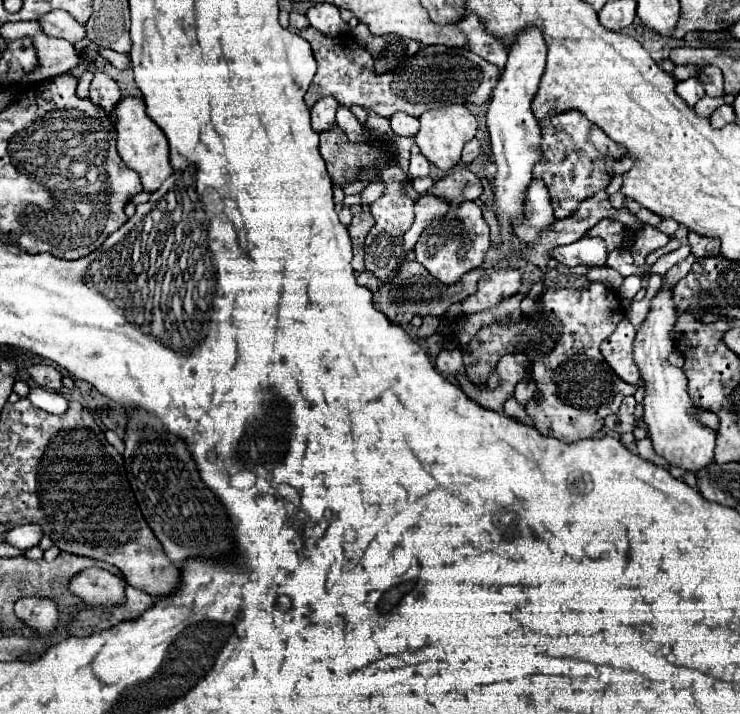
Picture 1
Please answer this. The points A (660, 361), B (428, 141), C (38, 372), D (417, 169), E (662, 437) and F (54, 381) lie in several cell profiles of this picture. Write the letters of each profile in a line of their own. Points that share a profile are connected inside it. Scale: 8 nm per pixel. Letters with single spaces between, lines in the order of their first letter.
A E
B
C F
D

